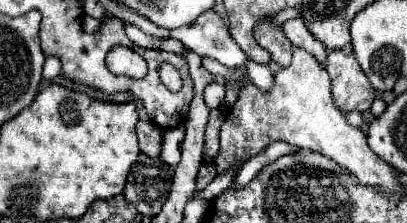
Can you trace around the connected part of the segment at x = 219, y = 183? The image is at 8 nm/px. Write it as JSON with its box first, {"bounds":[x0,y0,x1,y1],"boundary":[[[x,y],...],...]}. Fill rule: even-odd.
{"bounds":[192,170,236,200],"boundary":[[[228,170],[228,174],[216,176],[204,190],[194,190],[192,198],[198,198],[198,200],[214,200],[218,194],[222,194],[222,192],[230,186],[234,172],[236,172],[236,170]]]}

